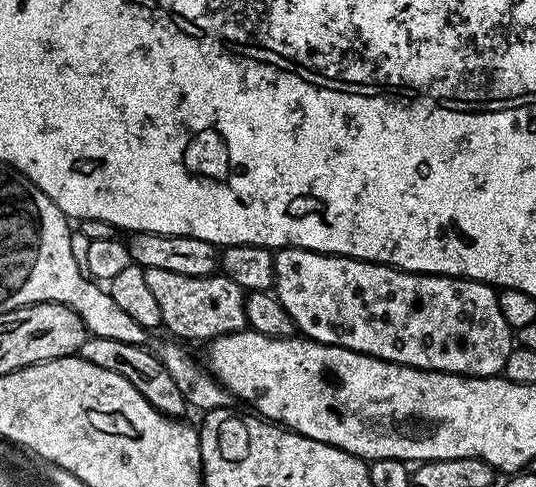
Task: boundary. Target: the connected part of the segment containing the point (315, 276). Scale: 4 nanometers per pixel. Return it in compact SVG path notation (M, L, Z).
M282 248L274 255L276 283L274 295L278 302L290 314L297 329L307 339L317 340L320 344L333 344L339 348L349 348L379 360L388 360L391 364L405 364L407 368L421 368L427 372L455 372L457 376L483 376L496 378L503 373L506 358L510 358L514 347L514 329L502 318L502 310L498 310L498 292L490 284L479 284L477 280L463 280L461 276L435 276L421 272L404 272L401 268L391 268L385 264L375 264L365 260L355 260L349 256L331 256L325 252L315 252L305 248Z

